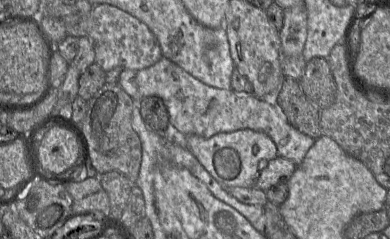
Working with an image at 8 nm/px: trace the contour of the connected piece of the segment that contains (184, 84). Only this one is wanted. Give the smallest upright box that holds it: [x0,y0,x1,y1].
[136,56,314,166]

